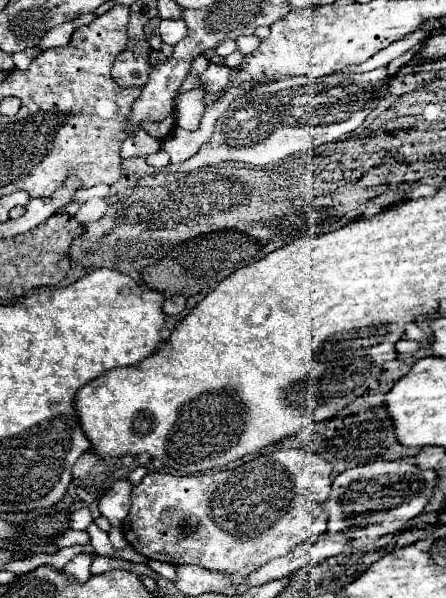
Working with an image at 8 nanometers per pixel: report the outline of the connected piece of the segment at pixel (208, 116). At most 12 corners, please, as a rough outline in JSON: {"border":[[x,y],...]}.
{"border":[[230,89],[206,107],[198,131],[176,127],[162,149],[184,163],[210,139],[216,119],[244,91]]}

